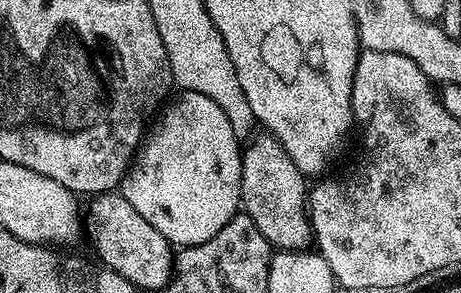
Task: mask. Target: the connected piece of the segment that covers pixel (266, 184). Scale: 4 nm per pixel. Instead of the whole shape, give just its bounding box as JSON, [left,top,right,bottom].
[240,133,312,250]

